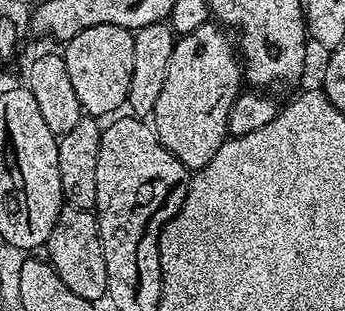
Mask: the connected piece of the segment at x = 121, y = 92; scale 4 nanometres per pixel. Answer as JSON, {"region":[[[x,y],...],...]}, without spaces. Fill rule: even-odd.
{"region":[[[95,24],[95,28],[83,28],[79,36],[64,43],[63,57],[67,64],[67,76],[71,76],[71,84],[75,87],[75,96],[79,96],[82,111],[89,116],[112,115],[126,105],[131,84],[131,52],[133,51],[133,34],[119,28],[115,24]]]}

